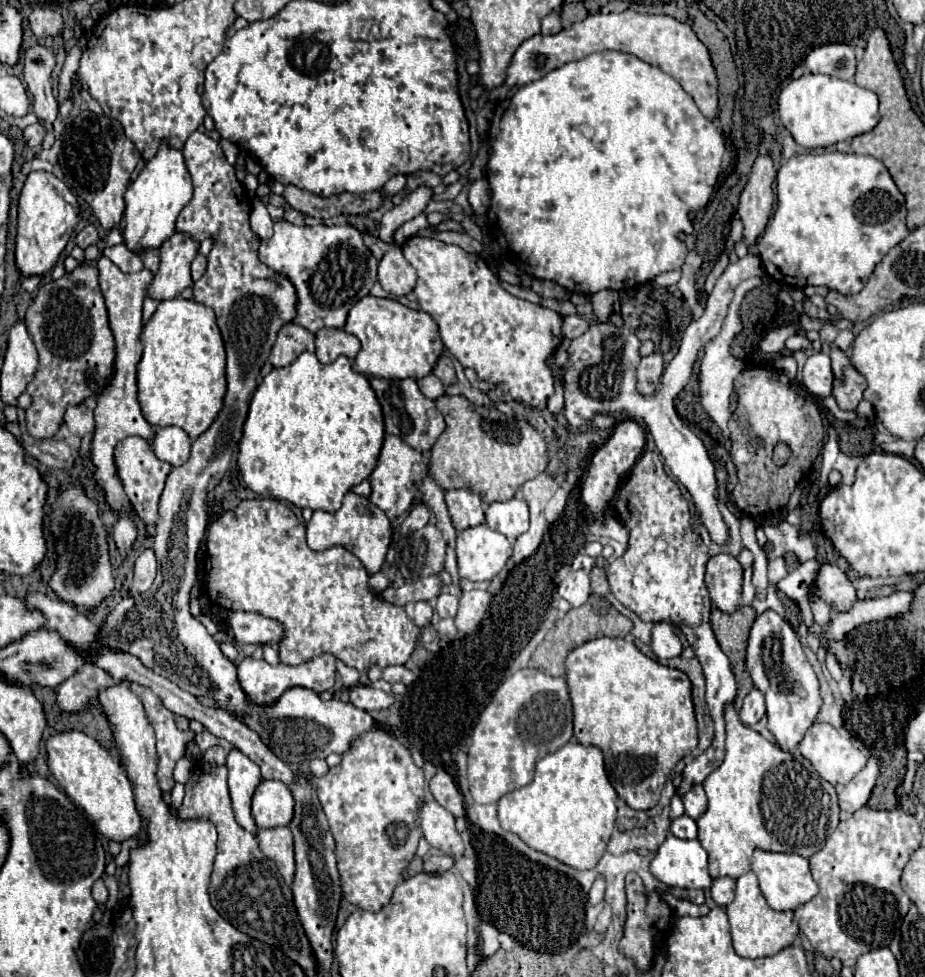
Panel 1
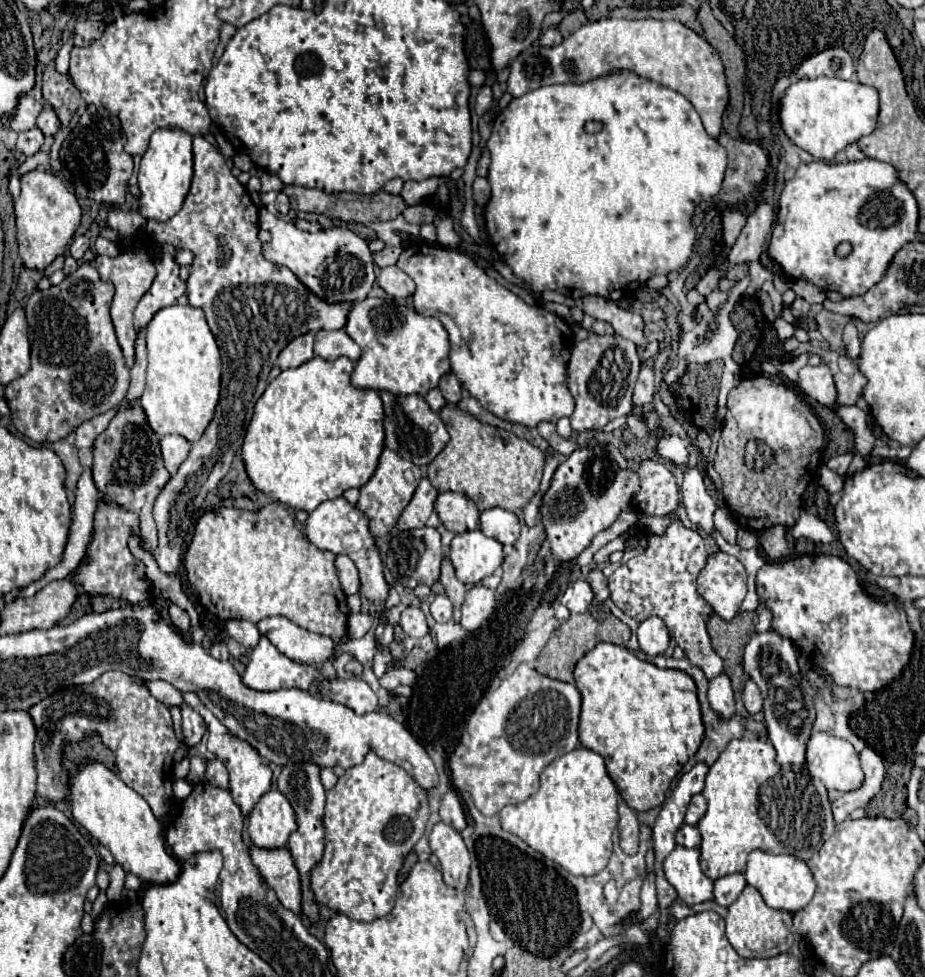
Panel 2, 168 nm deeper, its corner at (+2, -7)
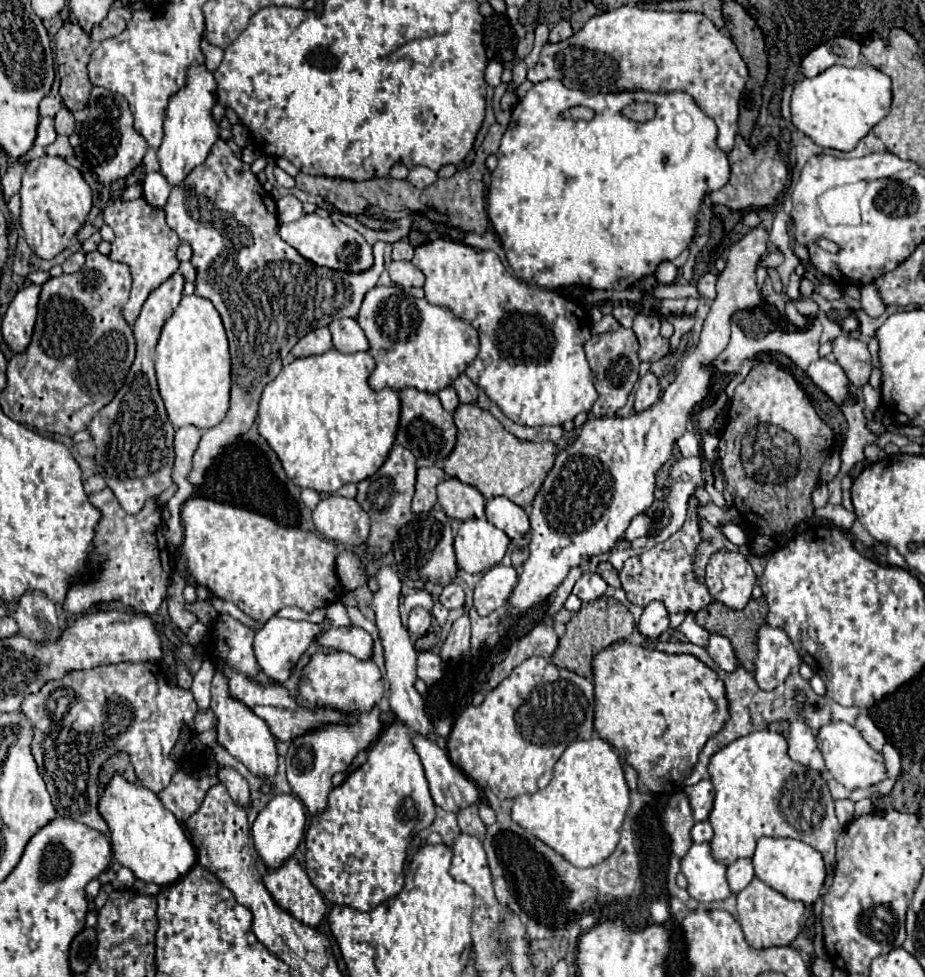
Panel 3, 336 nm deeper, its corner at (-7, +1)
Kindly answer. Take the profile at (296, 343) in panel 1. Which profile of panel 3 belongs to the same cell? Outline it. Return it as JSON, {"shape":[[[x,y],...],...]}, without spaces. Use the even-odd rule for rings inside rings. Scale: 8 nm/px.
{"shape":[[[319,327],[311,333],[307,333],[303,339],[297,341],[297,345],[291,349],[295,357],[311,357],[311,355],[321,355],[333,347],[331,335],[327,327]]]}

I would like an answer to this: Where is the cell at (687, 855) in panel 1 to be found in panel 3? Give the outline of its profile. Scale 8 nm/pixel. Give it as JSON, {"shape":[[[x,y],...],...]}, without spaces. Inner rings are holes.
{"shape":[[[693,843],[681,859],[681,871],[689,881],[687,891],[693,899],[703,903],[727,899],[731,895],[725,869],[725,865],[713,861],[709,843]]]}

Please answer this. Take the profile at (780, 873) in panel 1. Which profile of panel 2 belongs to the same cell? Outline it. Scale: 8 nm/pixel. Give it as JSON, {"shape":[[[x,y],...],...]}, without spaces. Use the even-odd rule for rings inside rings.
{"shape":[[[752,851],[748,857],[748,869],[746,869],[744,877],[746,877],[748,885],[752,885],[760,891],[760,895],[768,907],[784,909],[790,913],[804,909],[816,891],[816,881],[812,877],[810,867],[802,859],[798,859],[794,855],[784,855],[784,853],[774,855],[774,853],[766,853],[766,851]]]}

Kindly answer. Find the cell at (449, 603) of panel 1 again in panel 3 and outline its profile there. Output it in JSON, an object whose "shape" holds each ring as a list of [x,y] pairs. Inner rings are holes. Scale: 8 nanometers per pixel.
{"shape":[[[449,583],[449,585],[443,587],[443,591],[441,591],[441,595],[439,595],[439,601],[441,601],[441,605],[447,607],[447,609],[461,609],[463,603],[465,603],[465,593],[461,591],[459,585]]]}

